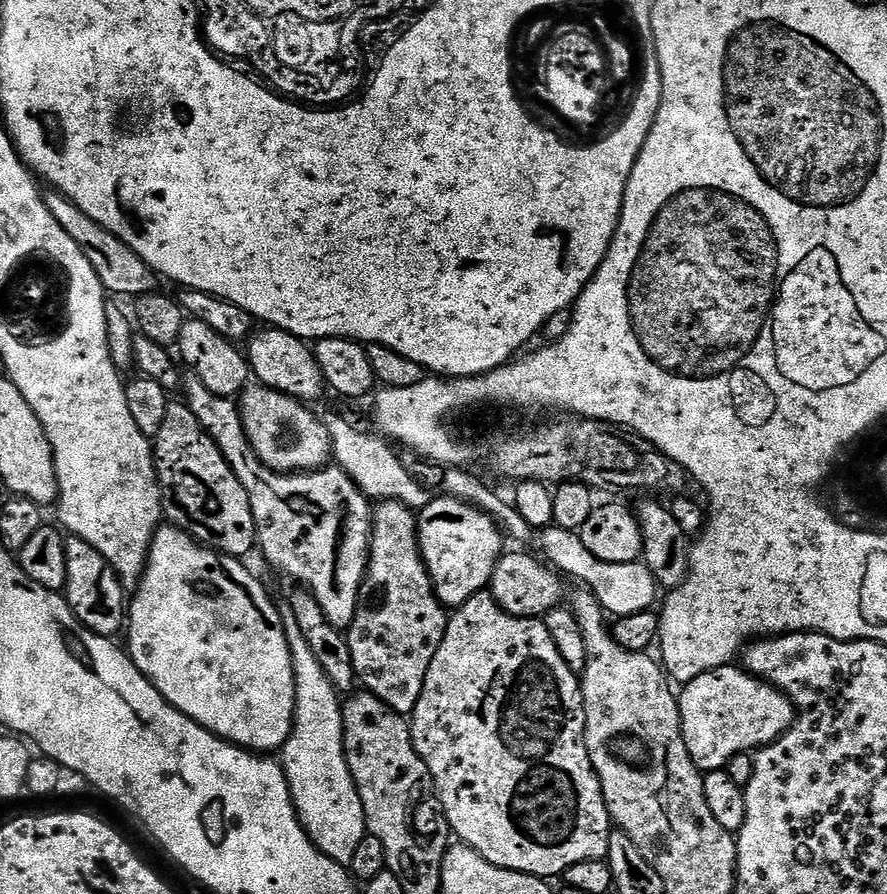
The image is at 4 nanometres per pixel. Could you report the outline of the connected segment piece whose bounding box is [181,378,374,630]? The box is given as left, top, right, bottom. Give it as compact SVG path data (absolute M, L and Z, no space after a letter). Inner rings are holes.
M195 378L183 379L181 391L194 418L198 418L206 434L210 434L222 458L226 458L238 482L242 482L246 498L250 498L258 552L261 552L278 571L285 572L292 580L297 580L297 585L307 588L318 602L318 606L322 606L322 614L326 614L326 618L335 628L347 630L350 622L354 622L360 587L365 574L368 573L368 544L372 540L374 511L369 497L364 495L364 491L339 466L325 466L310 472L276 472L267 468L262 458L258 458L254 446L250 446L246 426L240 417L239 405L231 397L214 394L206 389L201 380Z

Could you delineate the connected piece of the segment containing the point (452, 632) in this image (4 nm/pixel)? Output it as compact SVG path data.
M491 591L474 594L462 607L449 615L446 634L434 654L434 662L430 662L430 670L426 670L426 682L418 698L418 706L414 706L410 717L412 741L422 762L426 762L430 770L432 786L440 800L440 809L448 820L451 835L459 843L466 844L478 854L482 854L482 858L486 858L486 862L494 866L541 878L560 878L570 866L578 866L578 862L603 860L608 855L608 843L614 825L604 801L600 779L586 750L586 714L580 682L581 677L572 672L562 659L562 654L558 654L558 646L554 646L554 638L550 638L550 630L546 630L543 619L511 616L496 605Z

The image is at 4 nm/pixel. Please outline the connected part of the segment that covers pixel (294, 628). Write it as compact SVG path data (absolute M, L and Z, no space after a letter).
M284 614L282 615L282 626L286 630L286 642L290 646L290 654L292 655L296 697L294 698L292 729L278 759L284 766L286 782L300 819L300 825L306 830L308 837L312 839L312 845L318 850L322 850L334 862L348 866L351 859L354 858L358 844L366 835L366 829L364 827L362 798L354 786L352 771L346 762L346 754L344 753L342 696L332 685L330 678L326 678L326 670L322 670L318 657L310 651L310 646L306 643L306 638L303 636L297 620L290 614Z

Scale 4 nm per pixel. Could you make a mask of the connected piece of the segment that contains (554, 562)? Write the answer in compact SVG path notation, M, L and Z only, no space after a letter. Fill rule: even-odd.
M549 526L543 529L539 536L540 548L544 551L543 559L557 573L580 580L576 582L592 591L594 598L598 598L609 617L619 618L626 614L638 614L653 607L658 585L643 562L602 562L602 558L594 558L594 554L590 554L590 550L582 546L579 531L571 532L565 528Z

